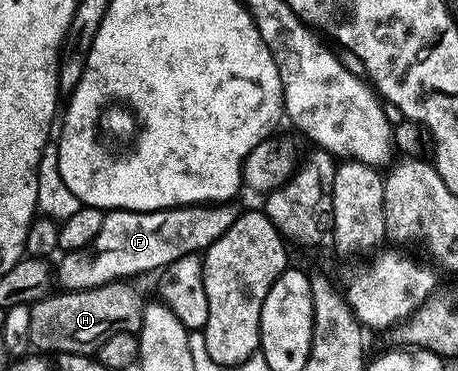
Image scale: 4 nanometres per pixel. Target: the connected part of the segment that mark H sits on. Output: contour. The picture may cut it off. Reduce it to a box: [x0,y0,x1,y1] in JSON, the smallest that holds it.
[29,280,146,354]

